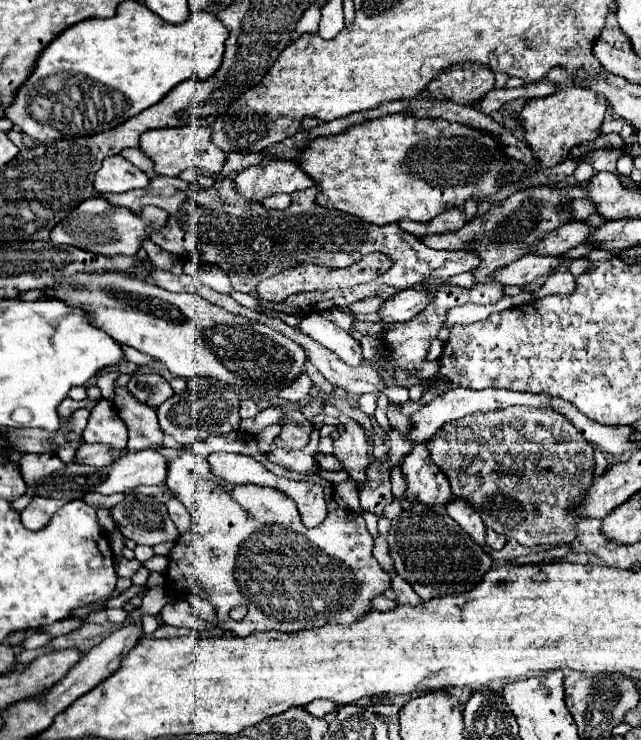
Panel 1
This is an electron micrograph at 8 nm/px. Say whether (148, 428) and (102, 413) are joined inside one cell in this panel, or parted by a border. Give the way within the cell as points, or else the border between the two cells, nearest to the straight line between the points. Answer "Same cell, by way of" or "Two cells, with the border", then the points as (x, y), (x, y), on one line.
Two cells, with the border (111, 402), (112, 407), (116, 412), (116, 415), (120, 417), (120, 419), (126, 424), (129, 435), (129, 450)

